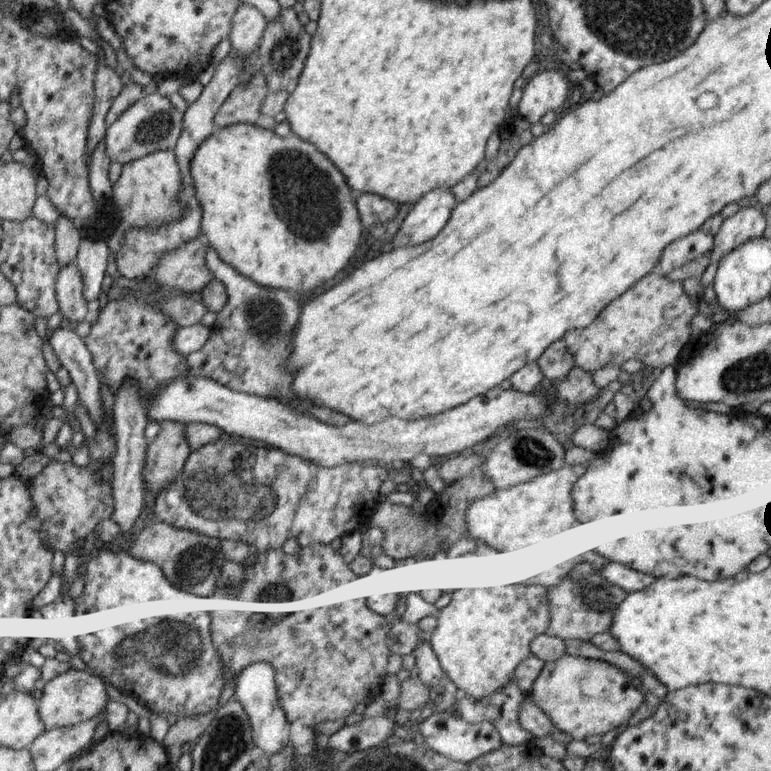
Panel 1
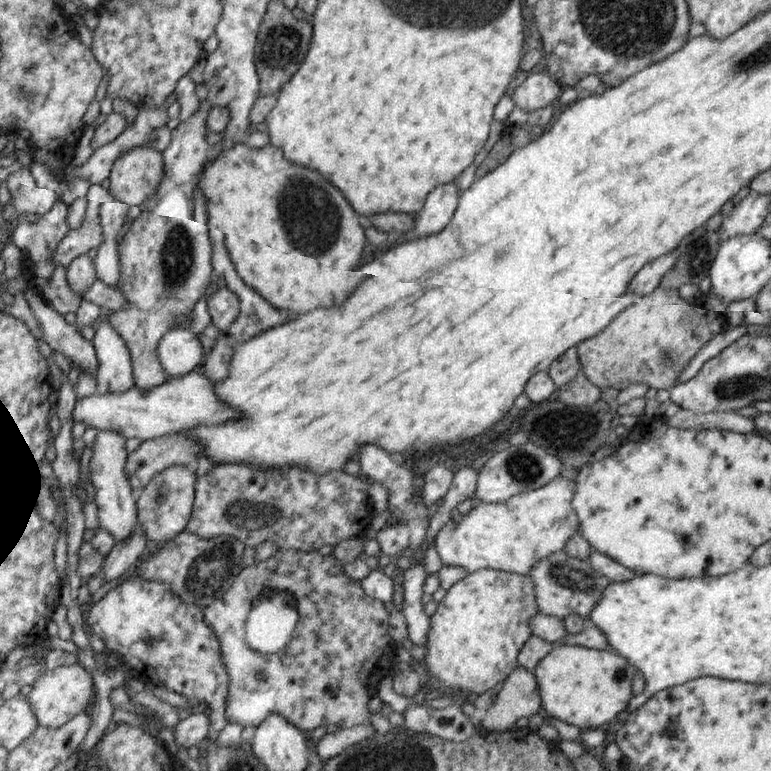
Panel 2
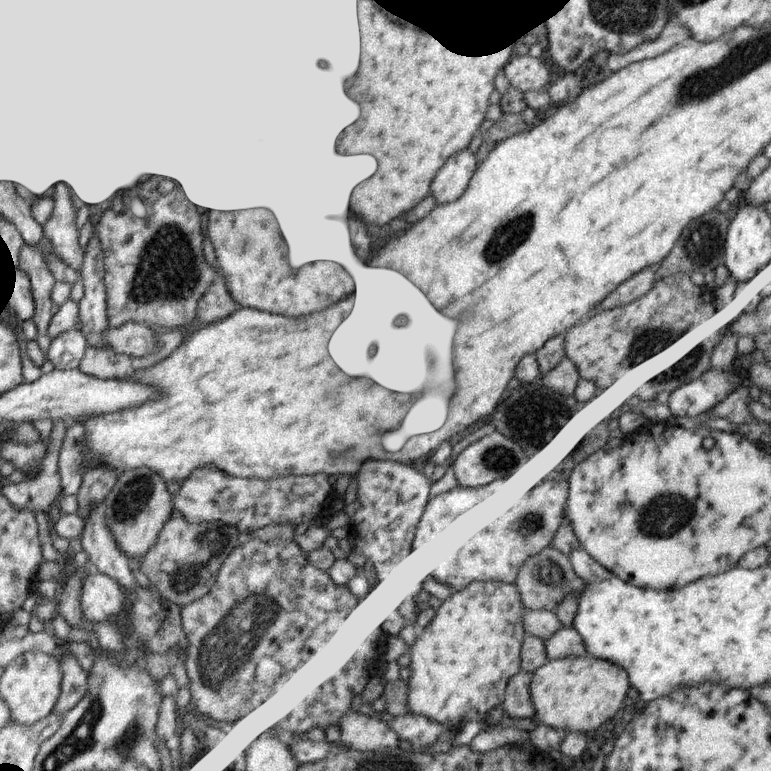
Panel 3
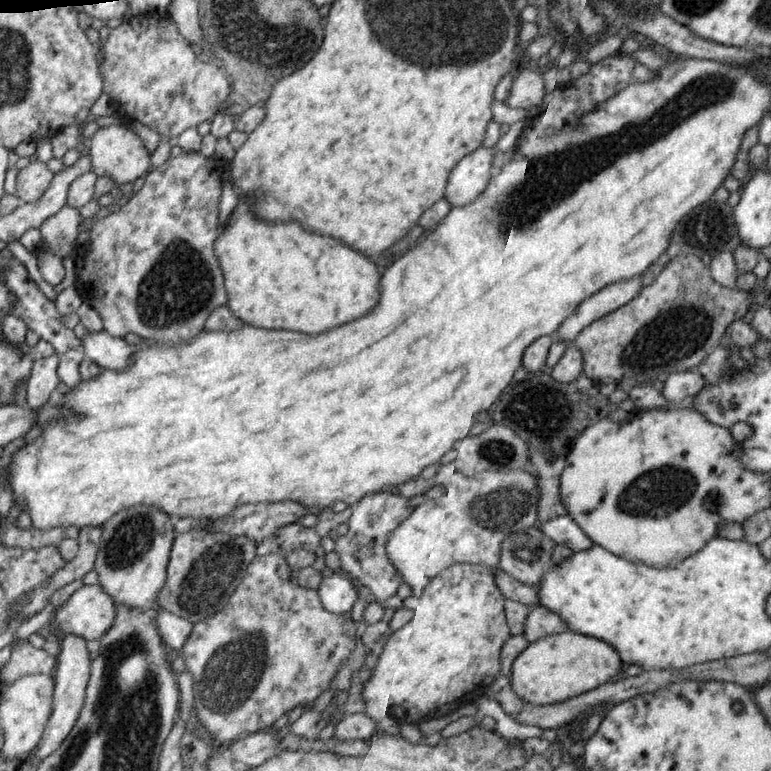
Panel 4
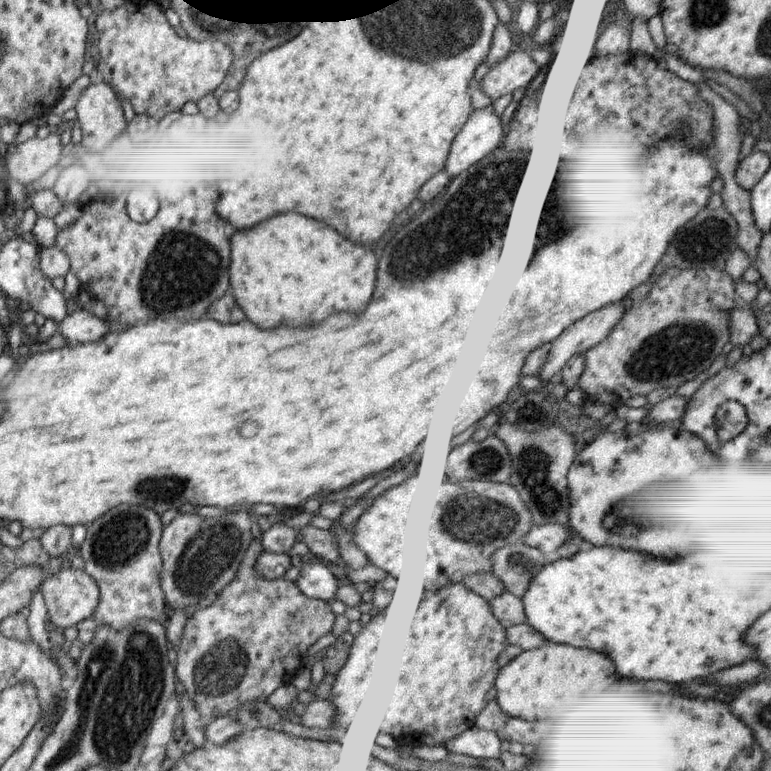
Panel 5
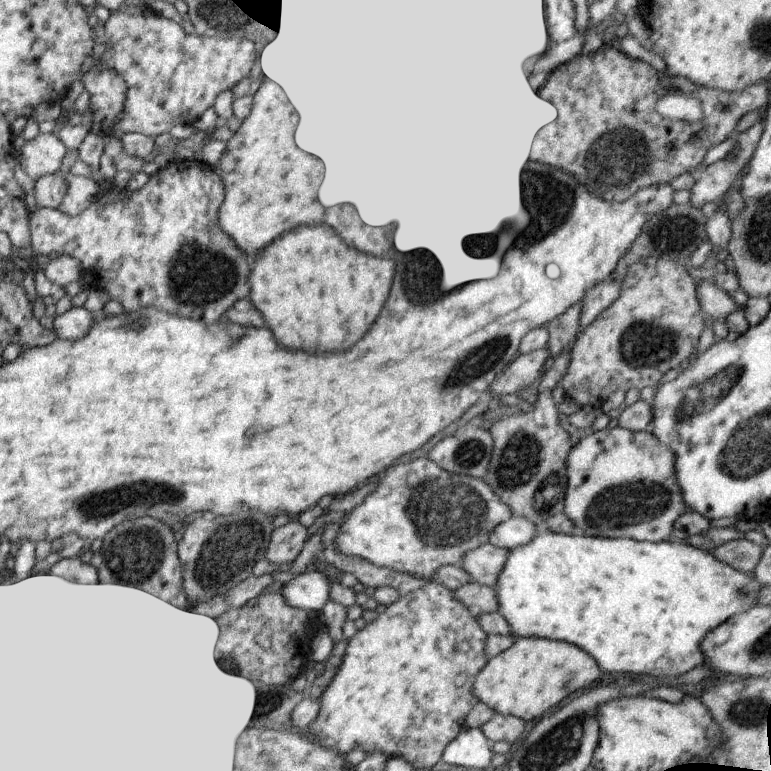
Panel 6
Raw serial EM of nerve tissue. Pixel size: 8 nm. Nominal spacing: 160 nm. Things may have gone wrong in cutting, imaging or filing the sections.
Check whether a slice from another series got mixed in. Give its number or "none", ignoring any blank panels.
none

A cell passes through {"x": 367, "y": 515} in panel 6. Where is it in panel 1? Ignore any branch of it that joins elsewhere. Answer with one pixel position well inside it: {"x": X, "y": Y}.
{"x": 536, "y": 520}

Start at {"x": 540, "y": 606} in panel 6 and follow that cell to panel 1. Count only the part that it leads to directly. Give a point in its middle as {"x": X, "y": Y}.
{"x": 760, "y": 631}

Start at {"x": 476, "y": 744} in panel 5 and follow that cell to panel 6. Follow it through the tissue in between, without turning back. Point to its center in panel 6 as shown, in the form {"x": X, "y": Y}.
{"x": 472, "y": 749}

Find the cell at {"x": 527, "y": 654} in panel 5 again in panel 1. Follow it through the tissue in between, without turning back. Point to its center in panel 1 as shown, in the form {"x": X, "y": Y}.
{"x": 585, "y": 698}

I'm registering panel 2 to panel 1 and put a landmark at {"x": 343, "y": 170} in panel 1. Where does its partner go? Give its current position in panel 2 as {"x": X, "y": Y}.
{"x": 336, "y": 177}

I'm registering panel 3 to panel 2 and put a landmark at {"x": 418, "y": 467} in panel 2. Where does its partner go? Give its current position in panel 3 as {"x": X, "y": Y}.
{"x": 403, "y": 459}

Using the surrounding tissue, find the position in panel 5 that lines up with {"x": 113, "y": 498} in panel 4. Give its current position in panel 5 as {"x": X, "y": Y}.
{"x": 106, "y": 484}

